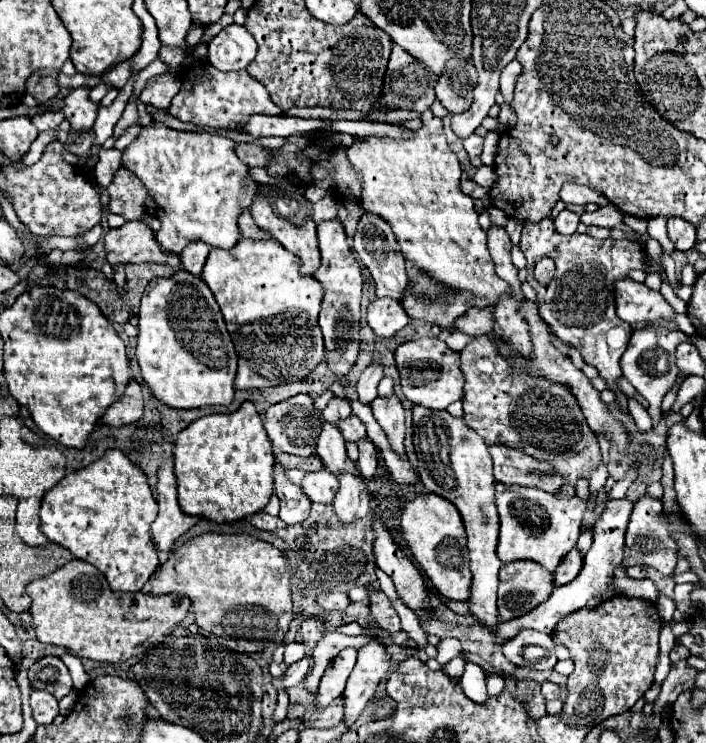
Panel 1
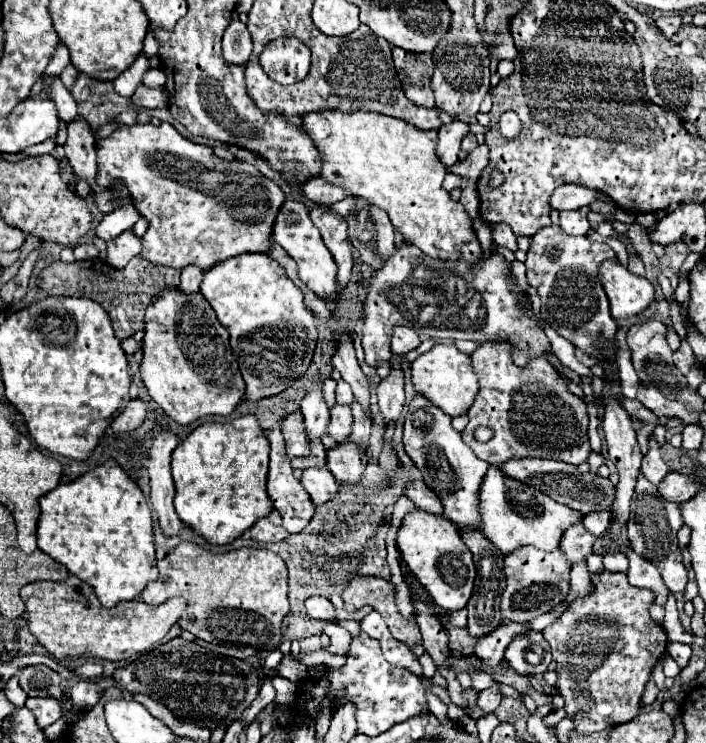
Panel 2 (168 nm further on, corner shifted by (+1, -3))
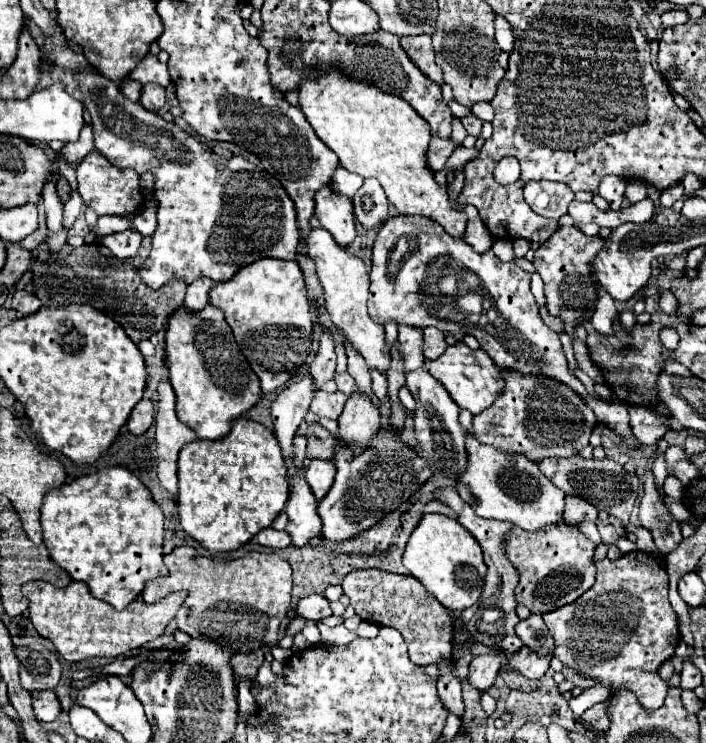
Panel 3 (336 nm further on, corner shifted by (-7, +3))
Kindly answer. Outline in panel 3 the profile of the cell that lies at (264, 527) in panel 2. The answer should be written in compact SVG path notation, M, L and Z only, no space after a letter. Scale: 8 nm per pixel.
M266 527L256 535L256 541L260 545L266 545L266 547L288 547L290 535L286 531L276 531L272 527Z

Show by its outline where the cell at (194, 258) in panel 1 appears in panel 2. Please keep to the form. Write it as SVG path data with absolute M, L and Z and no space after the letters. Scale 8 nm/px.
M190 265L186 269L182 269L182 283L180 283L180 291L182 293L198 293L200 291L200 283L202 283L202 269Z

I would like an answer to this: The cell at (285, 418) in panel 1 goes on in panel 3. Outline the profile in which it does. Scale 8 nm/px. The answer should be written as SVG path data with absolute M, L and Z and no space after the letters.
M296 435L294 437L294 467L302 469L302 461L304 461L304 453L306 453L306 435Z

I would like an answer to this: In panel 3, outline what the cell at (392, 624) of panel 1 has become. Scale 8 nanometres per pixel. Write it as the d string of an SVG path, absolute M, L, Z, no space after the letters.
M382 569L352 571L342 581L344 593L350 597L350 605L364 621L378 625L390 625L398 629L408 645L410 659L416 665L436 663L440 657L450 657L452 649L452 617L412 575L396 575Z

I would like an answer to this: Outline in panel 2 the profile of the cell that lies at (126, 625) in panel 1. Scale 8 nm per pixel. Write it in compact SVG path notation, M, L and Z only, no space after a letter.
M70 575L62 583L30 583L20 591L20 597L26 603L30 633L58 661L64 661L66 657L124 661L132 655L148 653L162 643L164 635L186 609L186 601L182 601L180 597L168 599L162 605L146 605L144 601L134 599L106 609L100 605L94 591L74 575Z

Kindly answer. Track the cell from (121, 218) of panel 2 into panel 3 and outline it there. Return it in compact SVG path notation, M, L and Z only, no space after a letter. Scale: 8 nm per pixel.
M108 215L108 217L98 217L98 223L96 223L96 229L94 233L98 237L102 235L112 235L112 233L120 233L120 231L126 231L132 227L132 219L134 215L126 219L126 215L120 215L120 217L114 217L114 215Z

